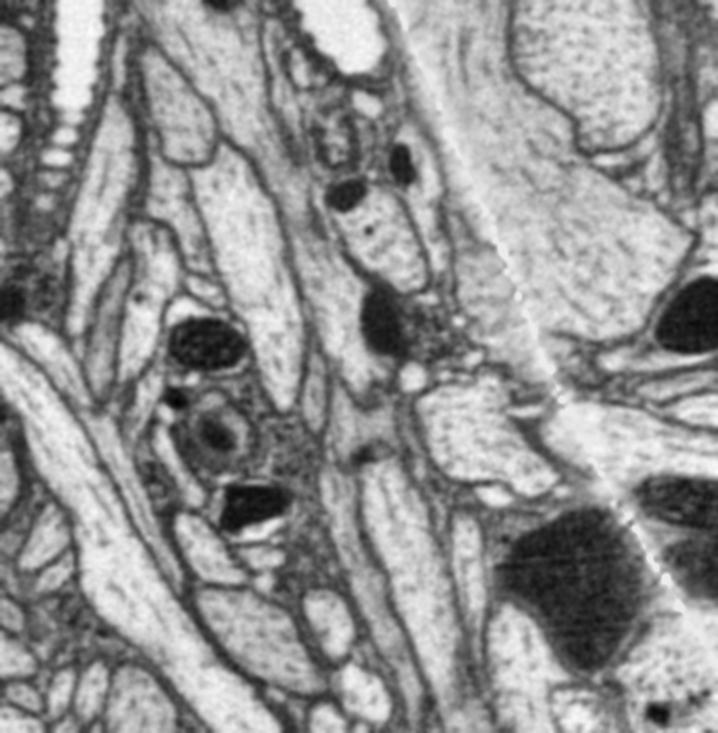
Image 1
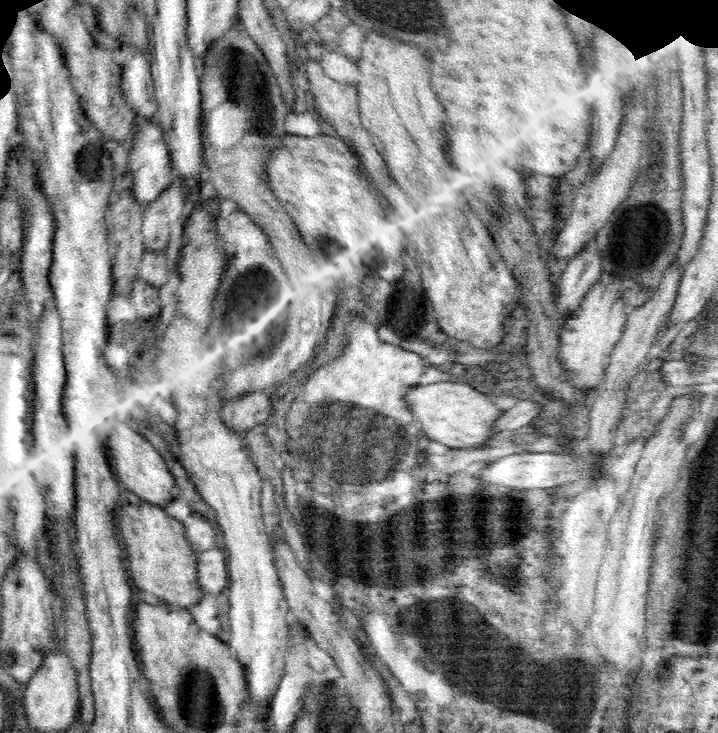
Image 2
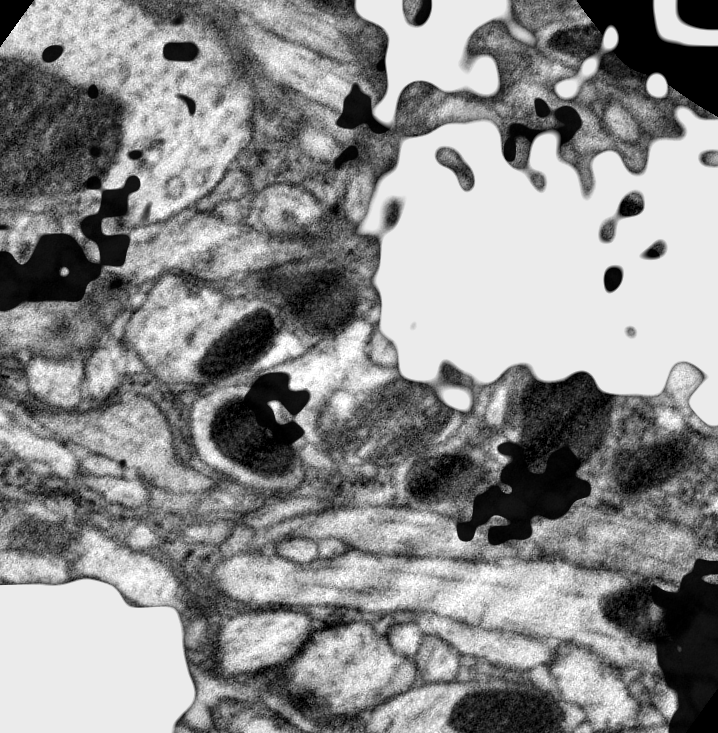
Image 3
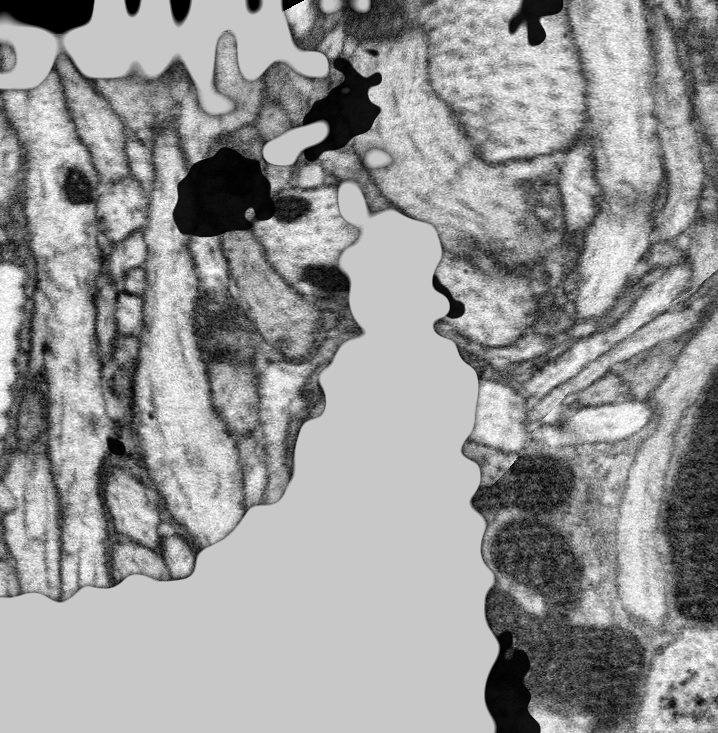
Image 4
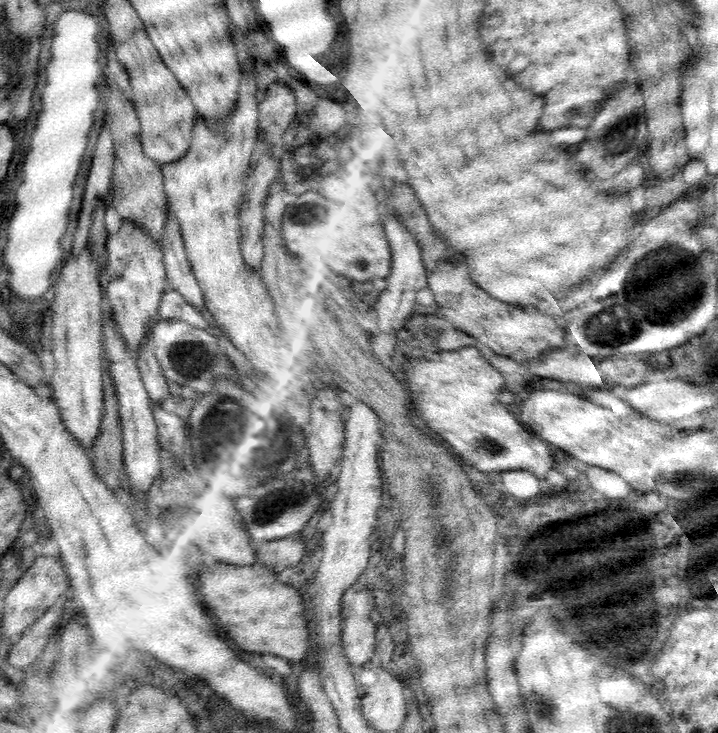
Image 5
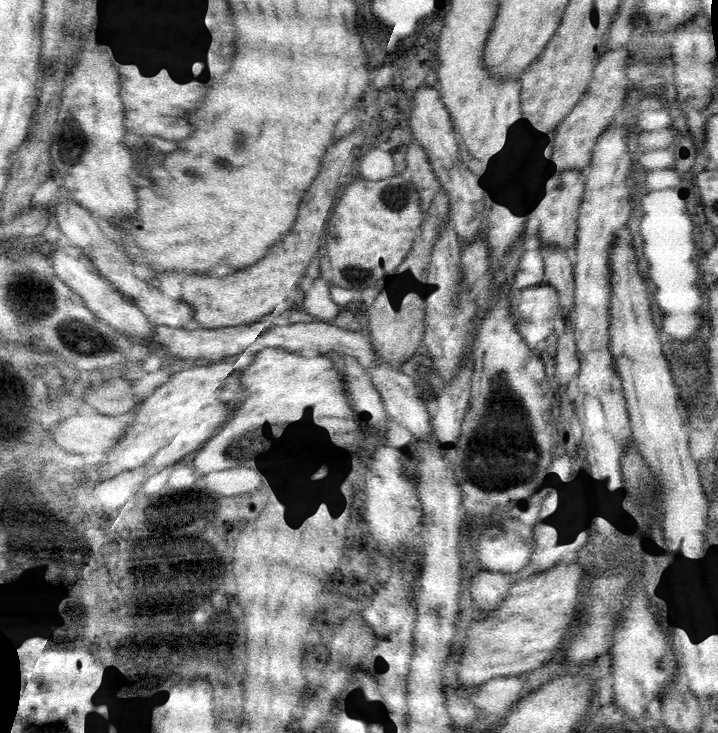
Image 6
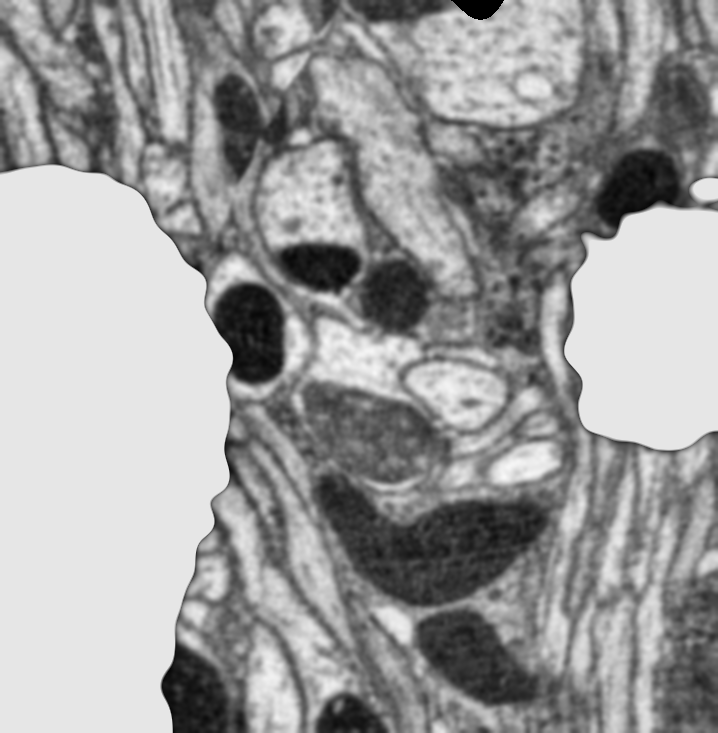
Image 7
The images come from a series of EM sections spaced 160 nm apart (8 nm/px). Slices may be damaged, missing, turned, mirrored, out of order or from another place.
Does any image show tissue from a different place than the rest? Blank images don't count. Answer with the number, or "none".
none

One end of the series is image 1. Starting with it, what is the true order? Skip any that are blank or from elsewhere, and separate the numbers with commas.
1, 5, 6, 4, 2, 7, 3

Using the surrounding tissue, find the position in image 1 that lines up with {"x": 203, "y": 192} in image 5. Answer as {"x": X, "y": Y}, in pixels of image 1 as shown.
{"x": 222, "y": 175}

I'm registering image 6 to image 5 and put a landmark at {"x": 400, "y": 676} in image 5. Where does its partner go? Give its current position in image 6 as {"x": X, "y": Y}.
{"x": 316, "y": 694}

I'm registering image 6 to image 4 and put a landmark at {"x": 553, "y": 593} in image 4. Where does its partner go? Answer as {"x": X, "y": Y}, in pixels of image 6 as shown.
{"x": 176, "y": 615}

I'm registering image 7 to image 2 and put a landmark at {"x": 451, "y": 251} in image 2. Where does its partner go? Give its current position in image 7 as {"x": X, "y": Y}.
{"x": 432, "y": 218}

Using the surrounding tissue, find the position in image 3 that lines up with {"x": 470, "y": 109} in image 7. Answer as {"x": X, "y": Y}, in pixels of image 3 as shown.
{"x": 232, "y": 141}

